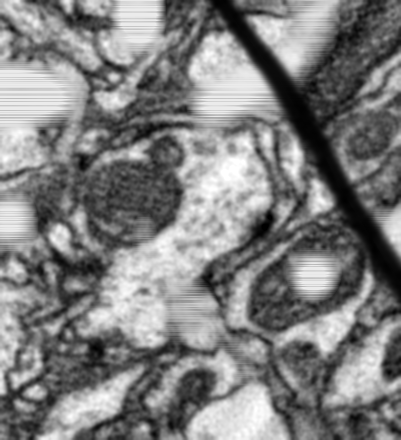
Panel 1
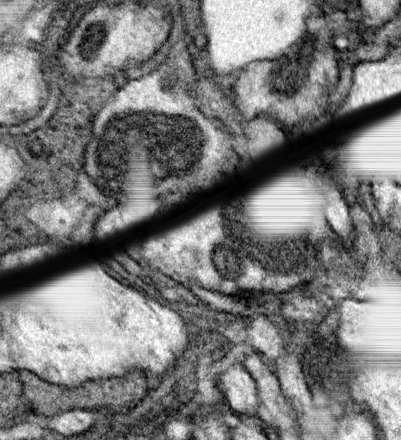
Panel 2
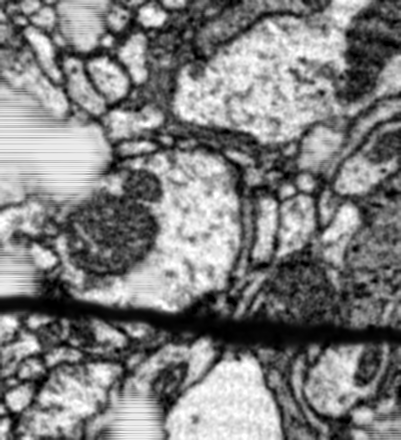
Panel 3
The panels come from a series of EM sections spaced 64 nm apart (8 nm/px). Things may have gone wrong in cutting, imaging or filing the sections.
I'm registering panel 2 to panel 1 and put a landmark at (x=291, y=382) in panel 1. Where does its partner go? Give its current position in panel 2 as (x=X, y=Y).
(x=186, y=61)

